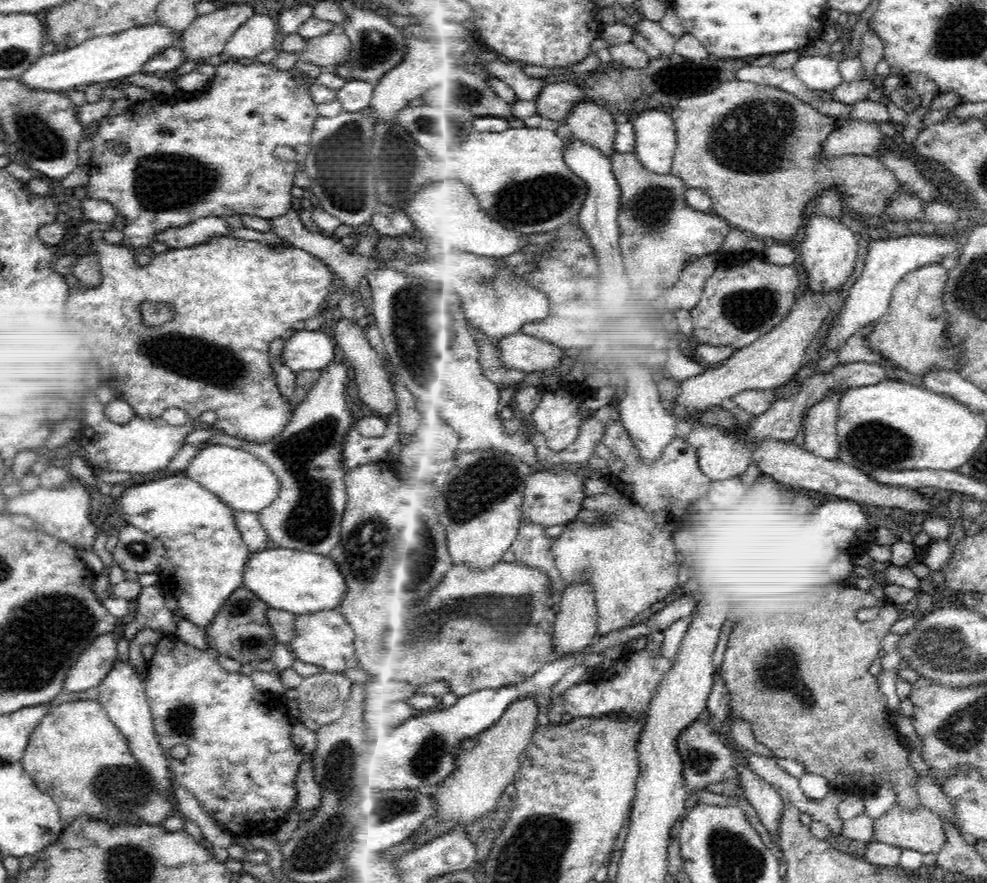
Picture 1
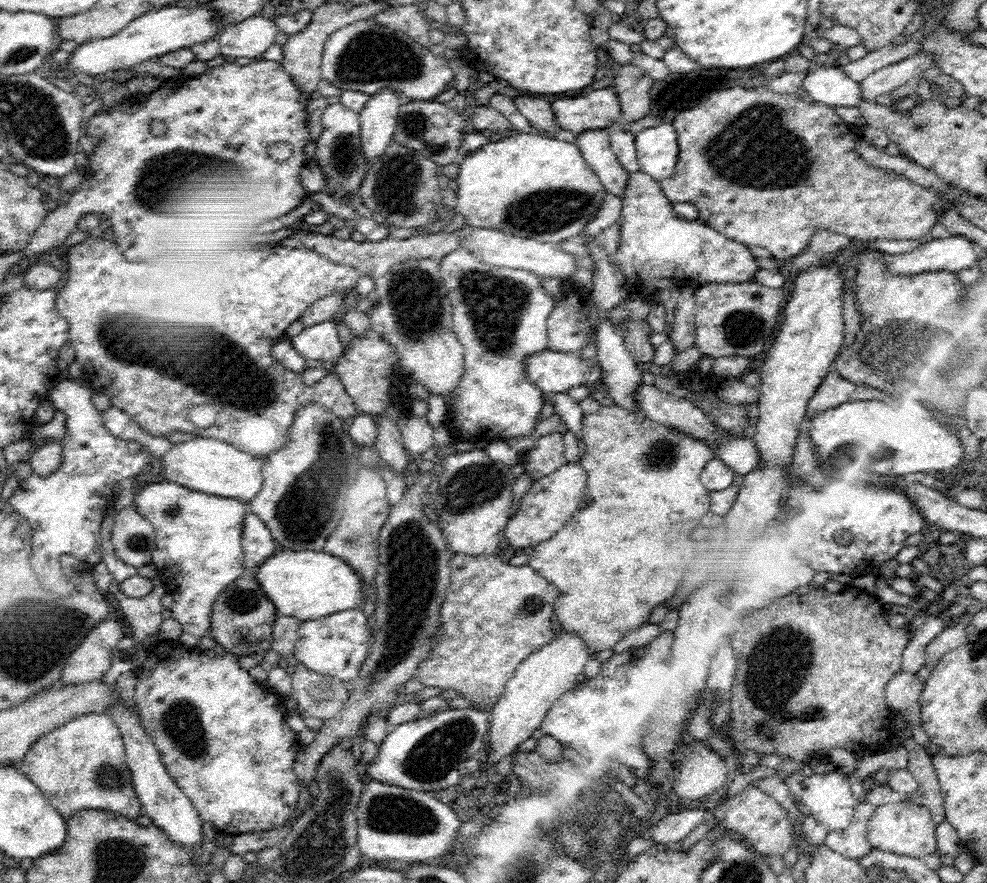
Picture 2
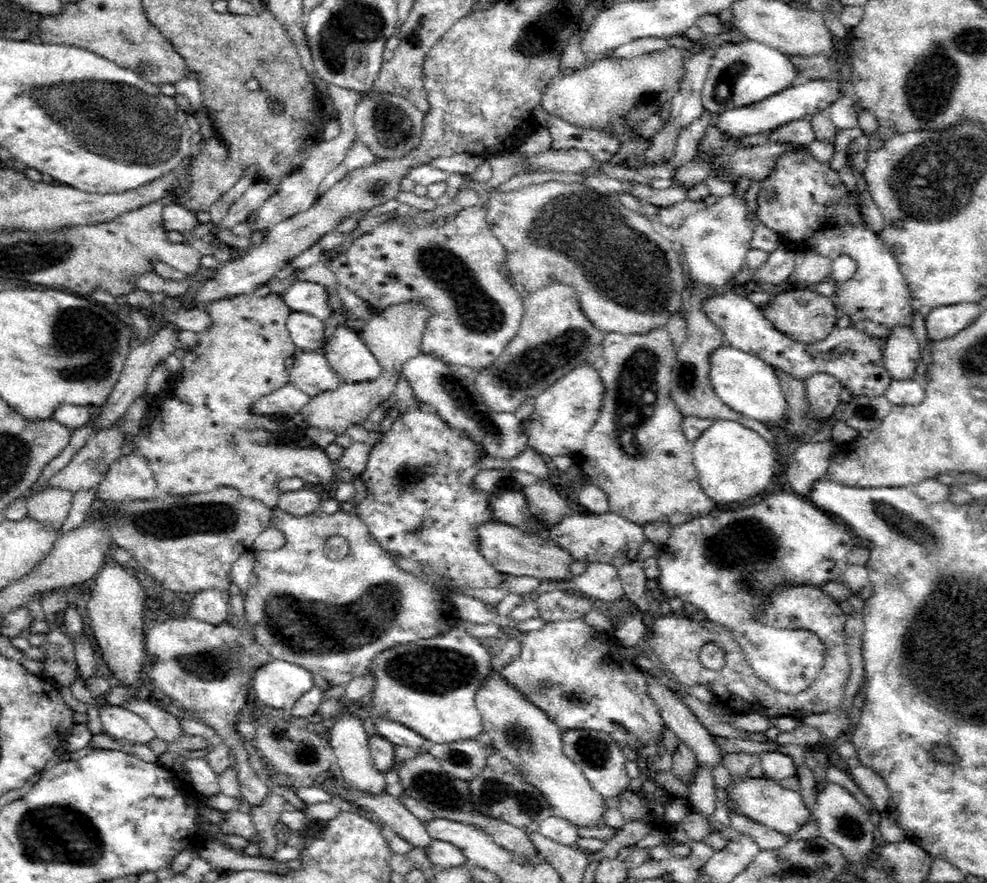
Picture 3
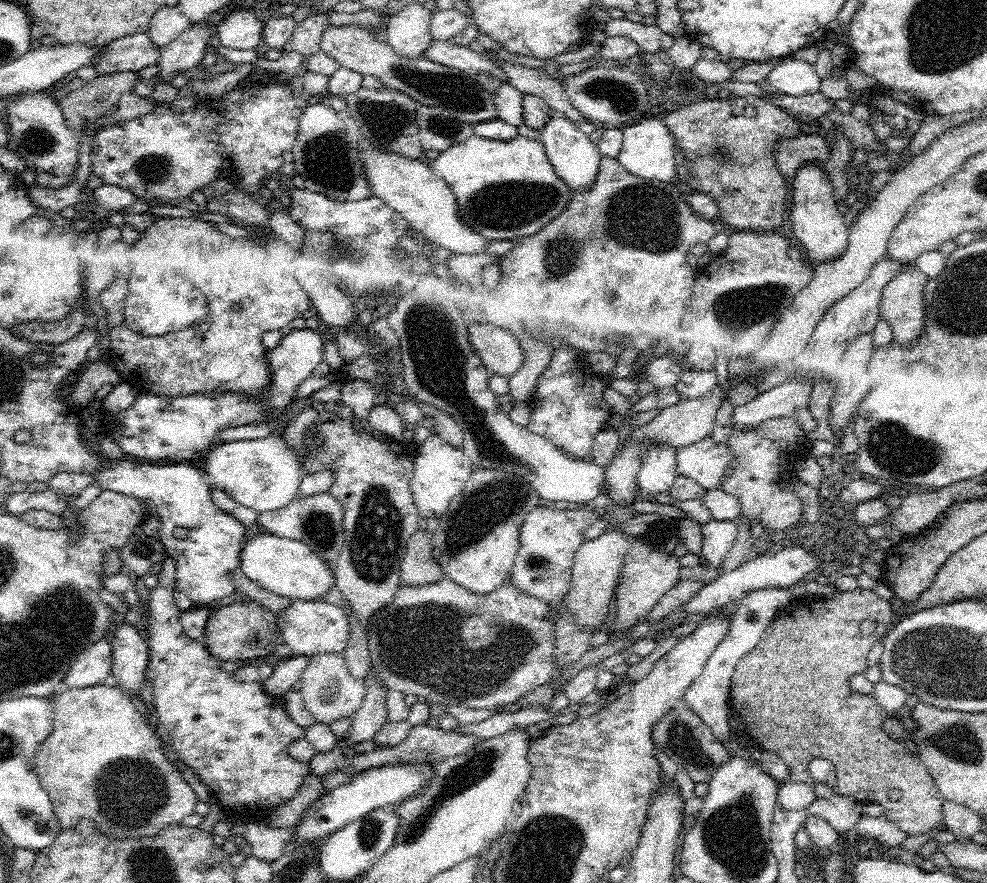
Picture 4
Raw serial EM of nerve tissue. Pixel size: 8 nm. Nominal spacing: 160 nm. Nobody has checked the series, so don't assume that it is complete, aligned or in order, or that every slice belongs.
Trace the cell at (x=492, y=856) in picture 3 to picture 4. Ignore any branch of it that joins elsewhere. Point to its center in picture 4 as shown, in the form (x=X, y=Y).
(x=460, y=57)

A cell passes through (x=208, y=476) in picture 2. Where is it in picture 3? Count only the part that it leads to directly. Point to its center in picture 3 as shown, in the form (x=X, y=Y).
(x=732, y=462)

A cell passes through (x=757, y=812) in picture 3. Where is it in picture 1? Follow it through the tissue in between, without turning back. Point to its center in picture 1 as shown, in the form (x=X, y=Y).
(x=172, y=161)

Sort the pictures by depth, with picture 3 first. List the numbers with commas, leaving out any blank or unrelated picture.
3, 4, 1, 2

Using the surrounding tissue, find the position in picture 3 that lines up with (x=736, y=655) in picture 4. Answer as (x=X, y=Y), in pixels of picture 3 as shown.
(x=314, y=179)

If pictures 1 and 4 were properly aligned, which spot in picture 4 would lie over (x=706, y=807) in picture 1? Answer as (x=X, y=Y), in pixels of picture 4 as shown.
(x=712, y=815)

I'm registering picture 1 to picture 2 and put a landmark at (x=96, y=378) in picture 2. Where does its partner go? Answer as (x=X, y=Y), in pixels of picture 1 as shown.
(x=100, y=380)

